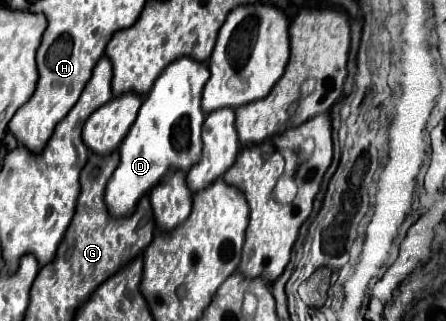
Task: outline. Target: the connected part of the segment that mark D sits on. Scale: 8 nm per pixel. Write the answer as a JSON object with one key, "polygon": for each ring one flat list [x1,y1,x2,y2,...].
{"polygon":[[178,58,158,76,148,96,144,96,138,118,120,144,120,164,106,186,106,208,112,218,130,216,138,200,156,188,170,170,188,172,202,154,200,130,206,114,202,112,202,88,208,80,208,66,192,58]]}

